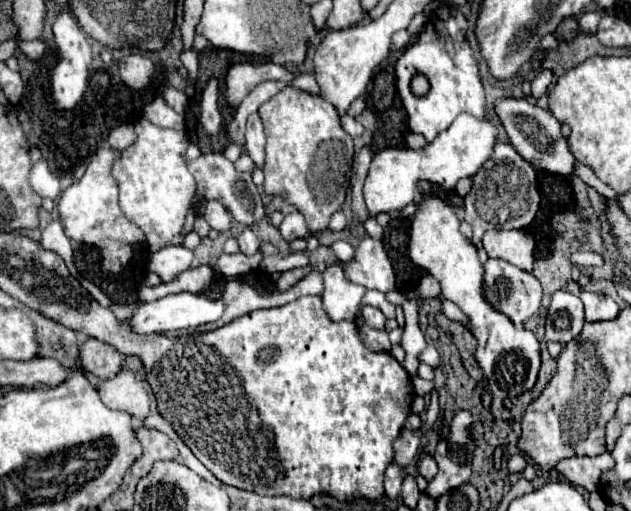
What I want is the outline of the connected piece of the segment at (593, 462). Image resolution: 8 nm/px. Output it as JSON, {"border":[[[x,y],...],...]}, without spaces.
{"border":[[[607,452],[601,456],[573,456],[557,464],[559,474],[563,474],[571,484],[583,486],[589,492],[597,490],[601,472],[609,468],[613,468],[613,458]]]}

